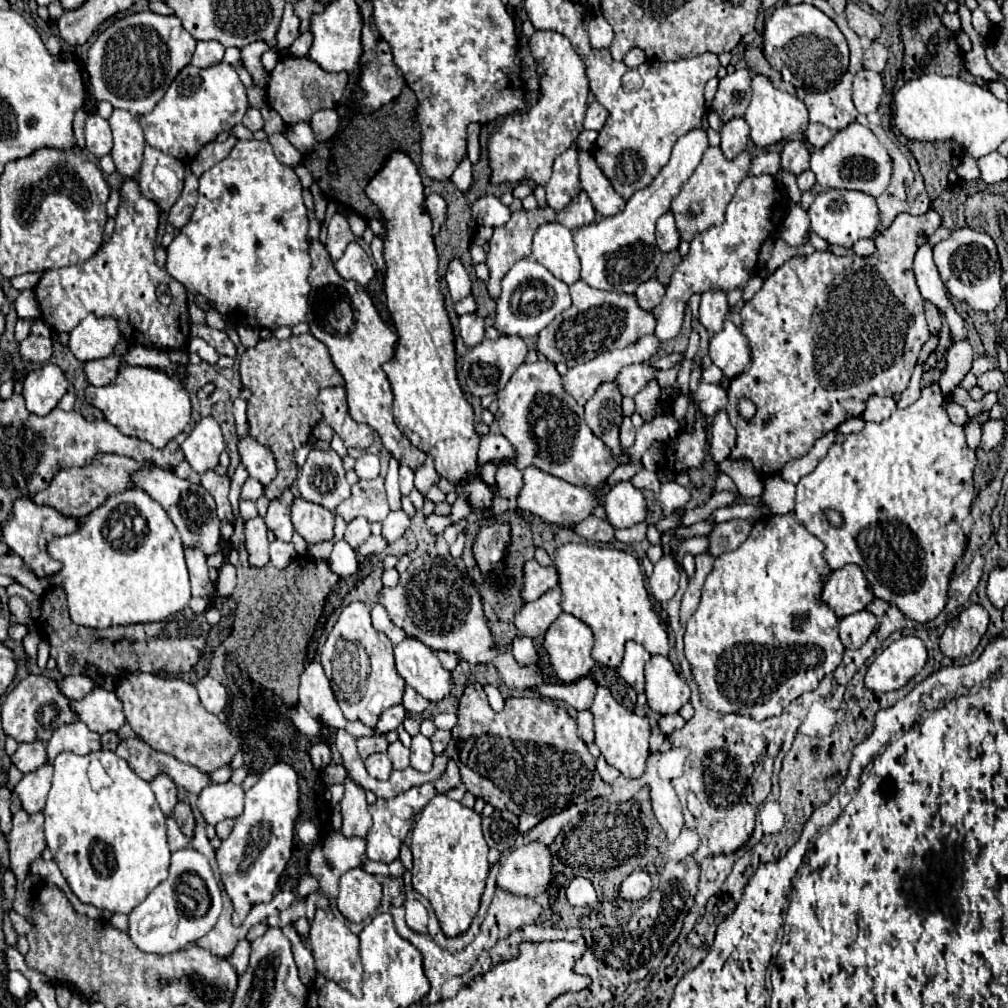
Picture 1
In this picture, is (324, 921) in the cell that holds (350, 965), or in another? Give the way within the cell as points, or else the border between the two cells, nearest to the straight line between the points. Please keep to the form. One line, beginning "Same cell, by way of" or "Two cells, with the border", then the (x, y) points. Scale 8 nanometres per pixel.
Same cell, by way of (333, 946)

